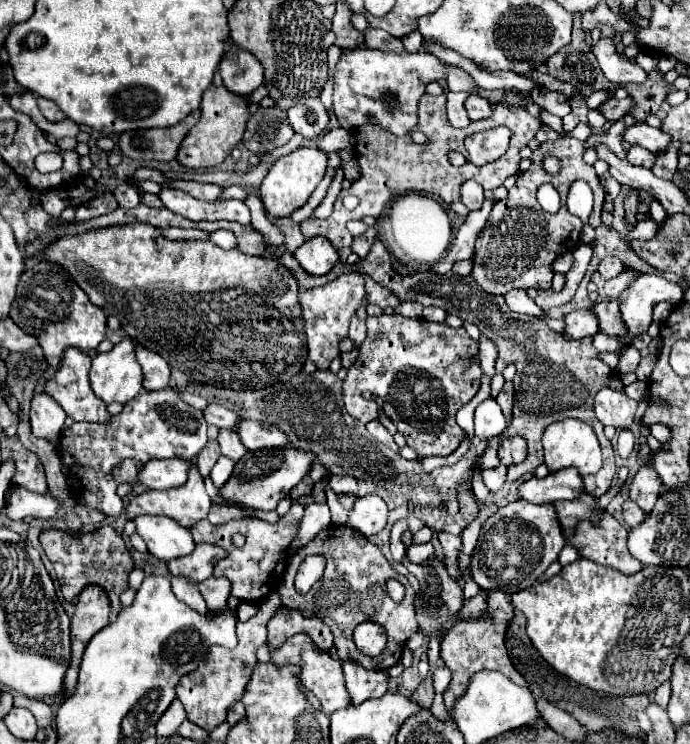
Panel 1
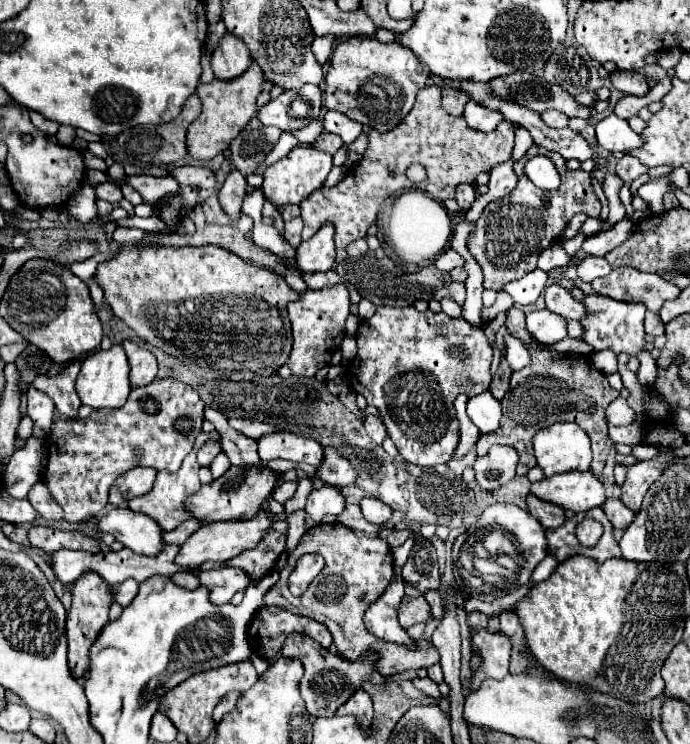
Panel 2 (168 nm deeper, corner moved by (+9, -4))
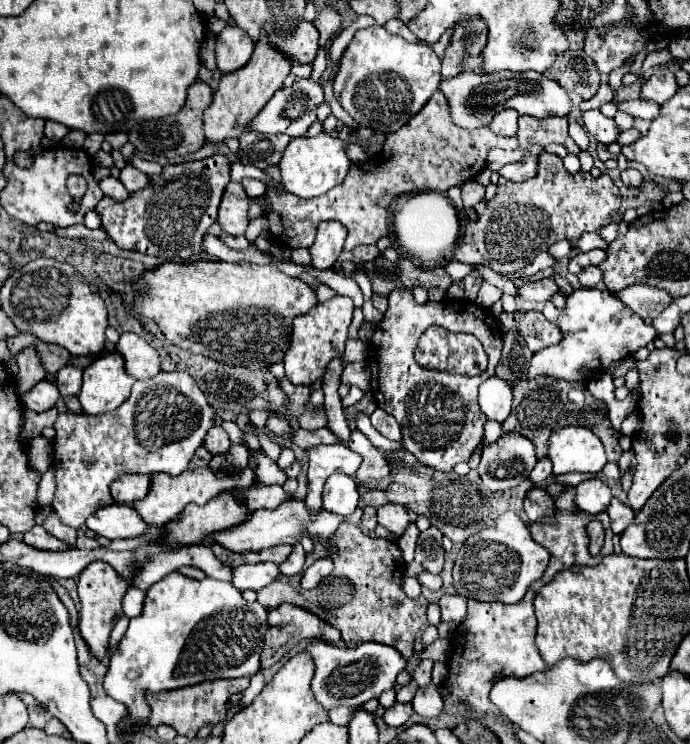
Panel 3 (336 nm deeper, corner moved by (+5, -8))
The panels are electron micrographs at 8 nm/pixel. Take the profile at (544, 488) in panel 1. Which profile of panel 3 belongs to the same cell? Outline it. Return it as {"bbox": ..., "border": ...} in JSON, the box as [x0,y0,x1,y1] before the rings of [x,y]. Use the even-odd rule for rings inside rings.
{"bbox":[576,479,612,513],"border":[[[588,479],[576,487],[576,505],[586,513],[602,513],[612,501],[610,487],[602,479]]]}

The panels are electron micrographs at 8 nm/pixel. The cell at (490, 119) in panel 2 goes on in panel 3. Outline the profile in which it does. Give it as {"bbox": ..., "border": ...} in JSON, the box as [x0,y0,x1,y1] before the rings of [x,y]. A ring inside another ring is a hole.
{"bbox":[490,109,518,137],"border":[[[504,109],[494,117],[490,129],[494,133],[502,133],[510,137],[510,135],[516,135],[516,129],[518,129],[516,121],[518,121],[518,113],[514,113],[514,109]]]}

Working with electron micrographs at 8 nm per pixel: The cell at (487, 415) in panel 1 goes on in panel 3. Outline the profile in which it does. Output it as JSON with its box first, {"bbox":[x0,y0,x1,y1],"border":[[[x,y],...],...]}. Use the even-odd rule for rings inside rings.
{"bbox":[480,375,512,423],"border":[[[496,375],[480,385],[480,409],[488,419],[504,423],[512,411],[512,385]]]}

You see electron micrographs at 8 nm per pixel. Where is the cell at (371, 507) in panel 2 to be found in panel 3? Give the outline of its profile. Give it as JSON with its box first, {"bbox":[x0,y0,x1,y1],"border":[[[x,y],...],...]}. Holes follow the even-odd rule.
{"bbox":[378,503,410,541],"border":[[[386,503],[382,507],[378,507],[378,523],[384,525],[394,541],[400,541],[400,537],[404,535],[406,527],[410,525],[410,515],[408,509],[402,505],[394,505],[394,503]]]}

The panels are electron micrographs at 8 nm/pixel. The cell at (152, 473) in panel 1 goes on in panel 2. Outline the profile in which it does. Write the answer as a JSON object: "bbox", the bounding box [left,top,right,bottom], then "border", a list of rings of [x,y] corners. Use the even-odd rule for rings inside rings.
{"bbox":[108,467,156,507],"border":[[[134,467],[128,473],[122,473],[118,481],[114,481],[110,489],[108,501],[116,507],[128,503],[132,497],[144,495],[152,489],[156,479],[156,469],[146,469],[146,467]]]}

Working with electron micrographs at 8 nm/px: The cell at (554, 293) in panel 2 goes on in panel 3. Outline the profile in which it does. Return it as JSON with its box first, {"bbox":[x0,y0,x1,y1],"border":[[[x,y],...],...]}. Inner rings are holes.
{"bbox":[518,277,560,301],"border":[[[546,277],[546,279],[540,279],[540,281],[526,281],[520,285],[518,289],[518,295],[522,299],[528,299],[528,301],[548,301],[556,291],[560,291],[554,283],[552,277]]]}

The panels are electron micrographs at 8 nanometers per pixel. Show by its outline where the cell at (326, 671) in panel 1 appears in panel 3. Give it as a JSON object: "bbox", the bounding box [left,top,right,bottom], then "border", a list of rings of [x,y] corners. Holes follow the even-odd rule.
{"bbox":[306,641,406,709],"border":[[[312,641],[306,649],[314,663],[316,675],[312,681],[312,691],[316,699],[326,709],[334,709],[338,705],[356,707],[370,699],[376,699],[382,691],[392,689],[396,683],[396,675],[406,669],[406,659],[390,645],[382,643],[362,643],[360,647],[336,647],[324,641]]]}

